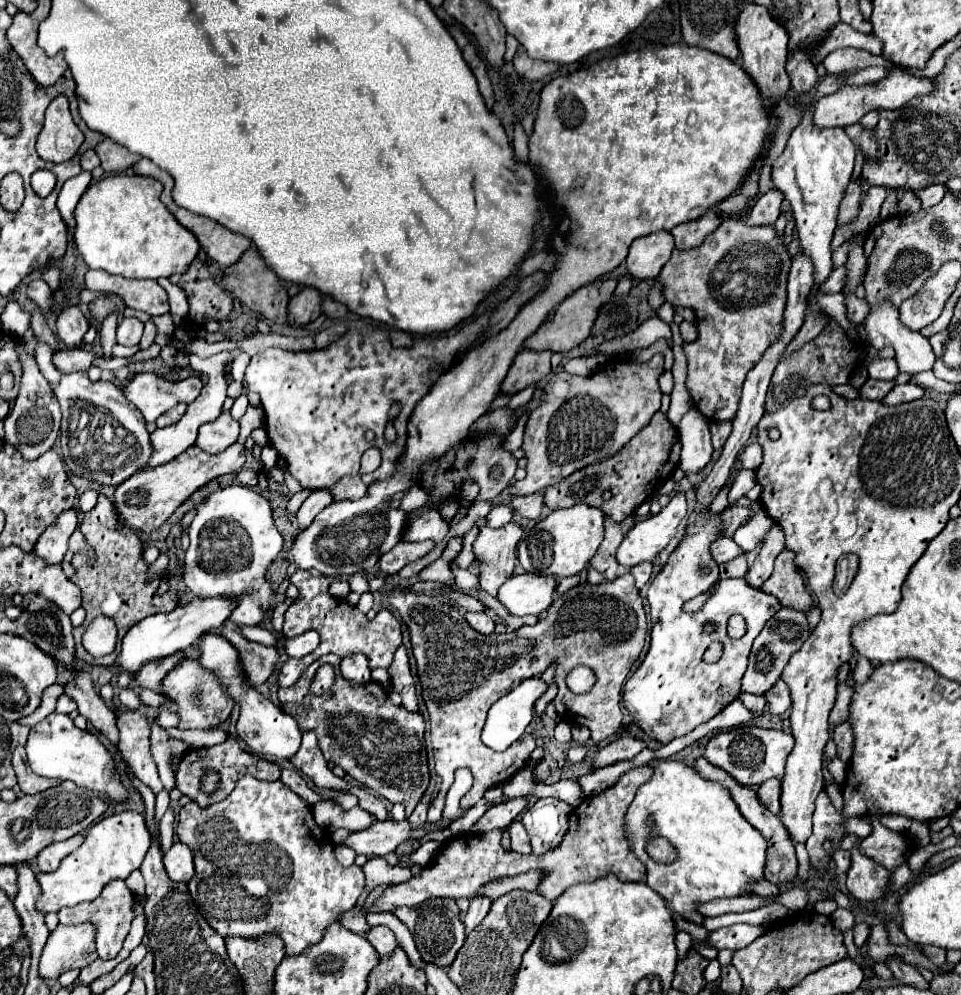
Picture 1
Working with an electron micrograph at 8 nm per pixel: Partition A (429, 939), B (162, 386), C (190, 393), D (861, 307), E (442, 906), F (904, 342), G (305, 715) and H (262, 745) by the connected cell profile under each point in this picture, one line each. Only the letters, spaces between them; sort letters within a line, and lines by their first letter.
A E
B C
D
F
G
H

